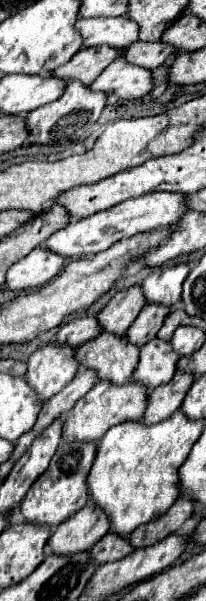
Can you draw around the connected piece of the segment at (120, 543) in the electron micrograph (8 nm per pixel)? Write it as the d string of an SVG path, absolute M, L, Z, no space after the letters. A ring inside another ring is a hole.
M108 533L98 545L94 545L92 559L96 565L102 565L124 559L128 553L132 553L132 549L134 547L128 543L128 537L116 537L116 533Z

